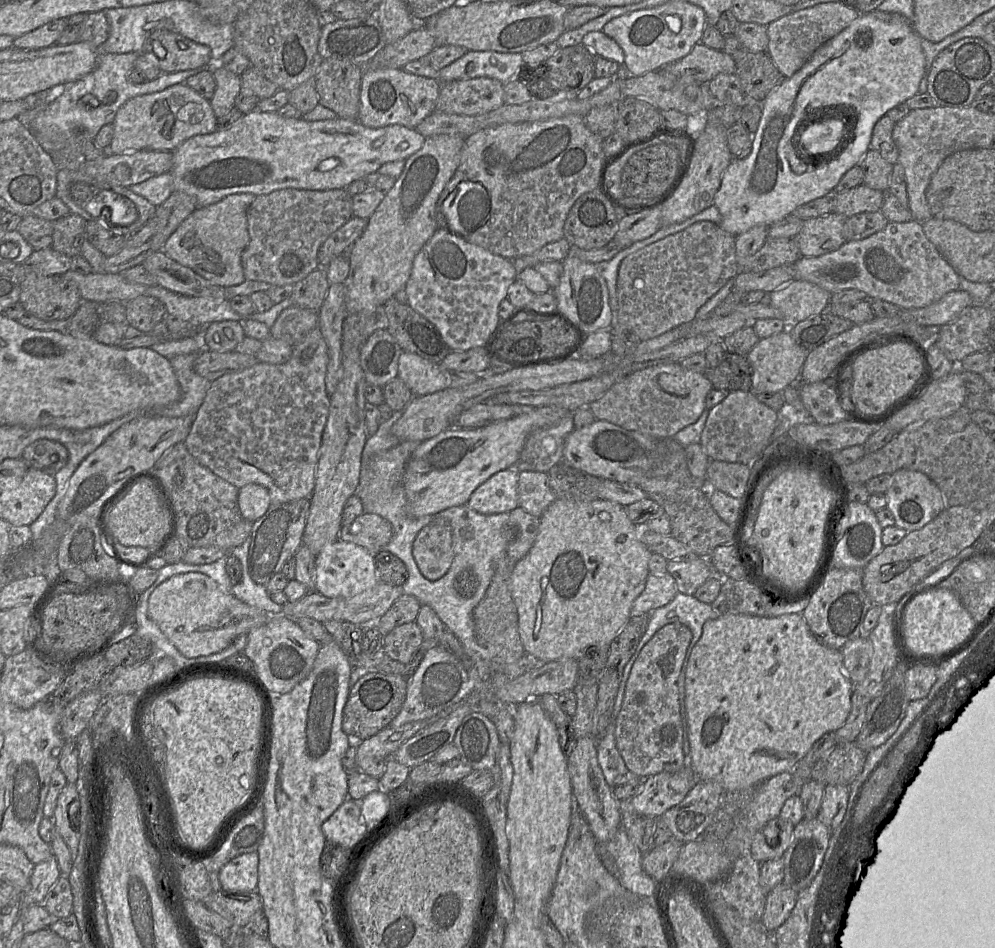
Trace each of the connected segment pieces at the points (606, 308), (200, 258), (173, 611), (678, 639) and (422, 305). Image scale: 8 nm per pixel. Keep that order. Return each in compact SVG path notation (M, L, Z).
M568 256L562 261L563 273L559 284L552 289L557 300L557 311L563 313L576 327L584 339L585 335L613 325L613 315L609 305L608 289L596 265Z
M250 193L232 194L214 204L195 209L169 237L163 252L213 284L223 287L241 284L245 281L242 253L249 243L246 212L255 198L256 196Z
M195 572L172 576L160 584L148 600L148 615L187 658L220 652L239 635L269 623L274 617L286 616L250 606L224 592L209 576Z
M680 622L666 624L642 648L629 674L622 706L616 719L615 742L628 770L640 778L661 772L678 772L688 765L683 751L678 678L691 639L692 632L686 625Z
M438 228L415 256L405 293L408 304L438 329L451 351L465 351L485 347L493 336L499 303L517 276L513 260Z

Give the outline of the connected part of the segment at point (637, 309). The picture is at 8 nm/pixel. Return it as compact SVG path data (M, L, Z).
M700 221L658 240L622 260L618 270L616 323L626 325L640 341L655 338L696 318L698 309L740 273L735 236L711 221Z

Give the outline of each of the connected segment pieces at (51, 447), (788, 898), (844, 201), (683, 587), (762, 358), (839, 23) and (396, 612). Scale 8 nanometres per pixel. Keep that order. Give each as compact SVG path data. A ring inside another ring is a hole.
M39 439L24 449L21 458L31 467L54 477L67 464L68 451L57 441Z
M783 882L766 895L762 924L767 931L774 932L789 917L797 899L797 892Z
M866 184L847 191L833 193L833 212L846 217L862 212L875 212L881 210L884 192L868 187Z
M700 557L691 561L669 560L666 569L675 579L678 592L687 595L693 595L709 577L715 574L710 561Z
M789 329L759 339L756 345L747 354L748 361L753 369L754 394L782 392L786 387L799 385L800 372L809 351L801 348L792 338Z
M840 2L821 3L789 13L766 26L767 53L782 75L786 79L791 78L821 46L842 32L859 15L858 10L848 8Z
M401 594L384 615L375 622L375 625L385 636L397 626L416 622L420 607L421 605L415 597Z

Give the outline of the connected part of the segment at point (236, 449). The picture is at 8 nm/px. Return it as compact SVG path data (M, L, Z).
M319 326L314 328L301 342L292 347L290 359L283 364L258 362L242 371L225 374L214 380L206 394L203 404L194 416L194 422L184 443L189 453L203 466L237 488L255 483L267 488L271 503L283 503L310 497L314 490L318 452L321 446L323 430L327 421L330 398L325 387L328 363L327 347Z

